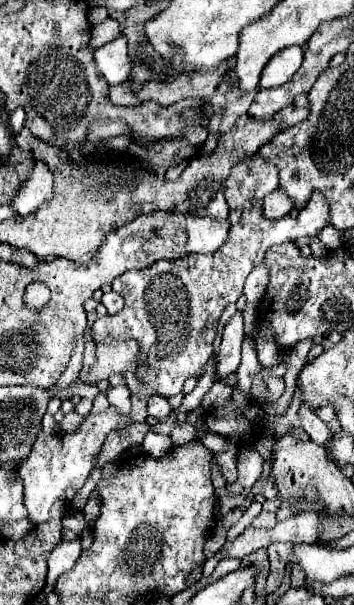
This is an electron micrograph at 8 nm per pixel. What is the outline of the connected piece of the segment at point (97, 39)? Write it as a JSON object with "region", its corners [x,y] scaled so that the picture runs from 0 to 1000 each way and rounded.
{"region":[[[305,30],[305,33],[294,33],[288,40],[266,43],[266,46],[260,46],[254,69],[249,69],[249,79],[254,79],[254,83],[277,83],[282,76],[294,76],[294,73],[316,69],[322,63],[333,63],[333,56],[339,56],[333,46],[339,46],[339,43],[333,43],[333,36],[328,36],[322,30]]]}

